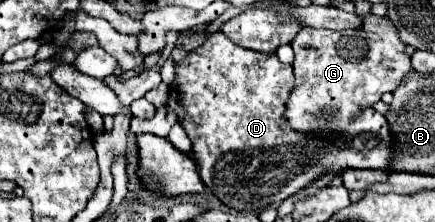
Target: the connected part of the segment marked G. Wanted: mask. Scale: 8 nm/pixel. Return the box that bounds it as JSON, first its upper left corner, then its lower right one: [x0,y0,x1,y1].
[284,16,410,134]

